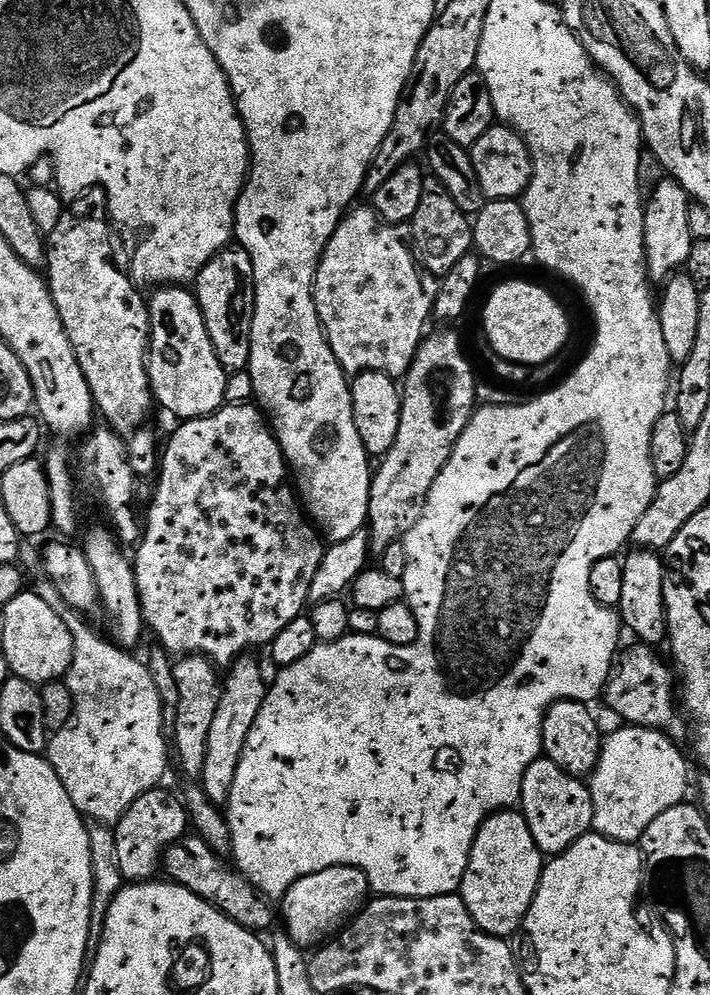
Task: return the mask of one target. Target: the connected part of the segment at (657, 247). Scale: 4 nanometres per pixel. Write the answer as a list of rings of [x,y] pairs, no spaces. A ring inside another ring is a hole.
[[[665,178],[652,196],[647,197],[644,205],[644,261],[653,285],[663,285],[688,263],[693,241],[690,234],[690,206],[693,203],[686,189],[671,178]]]

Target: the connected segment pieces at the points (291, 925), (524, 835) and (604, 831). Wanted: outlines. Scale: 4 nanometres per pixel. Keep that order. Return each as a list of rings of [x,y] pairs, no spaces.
[[[334,866],[330,870],[318,870],[318,874],[310,874],[294,886],[284,895],[282,907],[284,907],[284,916],[282,912],[282,924],[286,933],[294,943],[298,944],[304,950],[312,950],[317,946],[323,945],[329,938],[335,937],[359,913],[369,899],[370,889],[366,874],[362,870],[351,868],[350,866]]]
[[[505,810],[494,812],[488,816],[476,832],[476,841],[470,854],[470,862],[466,866],[464,880],[460,884],[458,895],[464,900],[466,910],[474,918],[474,922],[484,932],[501,938],[512,938],[521,931],[526,914],[534,902],[534,894],[538,890],[540,875],[544,872],[546,857],[534,842],[534,834],[530,834],[530,826],[523,812]]]
[[[620,726],[617,732],[607,733],[600,746],[600,761],[590,777],[592,801],[594,802],[595,835],[605,836],[623,844],[636,844],[643,836],[646,826],[658,818],[670,806],[685,803],[688,792],[688,764],[680,753],[680,748],[668,737],[667,731],[659,728],[638,728],[635,726]]]

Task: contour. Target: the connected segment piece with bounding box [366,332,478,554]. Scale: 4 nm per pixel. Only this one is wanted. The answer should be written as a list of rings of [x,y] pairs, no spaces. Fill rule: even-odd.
[[[436,332],[433,336],[432,333],[425,335],[410,370],[402,378],[398,438],[394,438],[394,446],[390,446],[388,453],[379,461],[380,468],[378,464],[372,478],[366,531],[373,553],[382,553],[386,546],[401,543],[408,532],[414,530],[418,518],[422,518],[424,499],[430,494],[430,486],[434,486],[438,474],[442,474],[458,438],[466,430],[478,407],[477,383],[478,375],[476,376],[467,354],[464,353],[464,344],[458,333]]]

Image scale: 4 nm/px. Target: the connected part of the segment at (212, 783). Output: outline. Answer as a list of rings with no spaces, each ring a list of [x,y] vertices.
[[[252,654],[239,656],[227,669],[228,677],[223,677],[218,714],[214,714],[210,739],[206,742],[206,766],[202,766],[202,774],[198,778],[206,798],[221,806],[227,805],[230,790],[234,790],[234,778],[238,775],[238,762],[242,762],[242,750],[246,750],[246,738],[250,738],[250,730],[254,730],[254,722],[258,722],[262,702],[270,687],[254,657]]]

